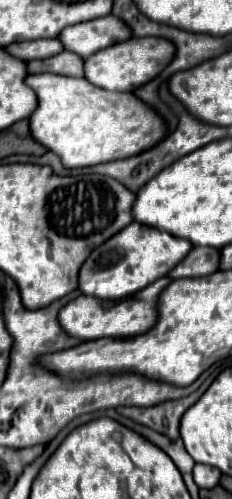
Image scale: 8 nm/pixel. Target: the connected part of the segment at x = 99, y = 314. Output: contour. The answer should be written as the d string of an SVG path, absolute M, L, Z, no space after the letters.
M163 277L155 283L151 283L149 287L145 287L143 291L139 291L127 299L119 299L115 303L99 303L99 299L87 299L85 295L81 295L81 297L69 301L59 311L59 325L63 327L63 331L67 335L83 339L83 341L101 339L101 337L141 335L155 325L155 321L157 321L157 297L169 283L171 283L171 279Z

